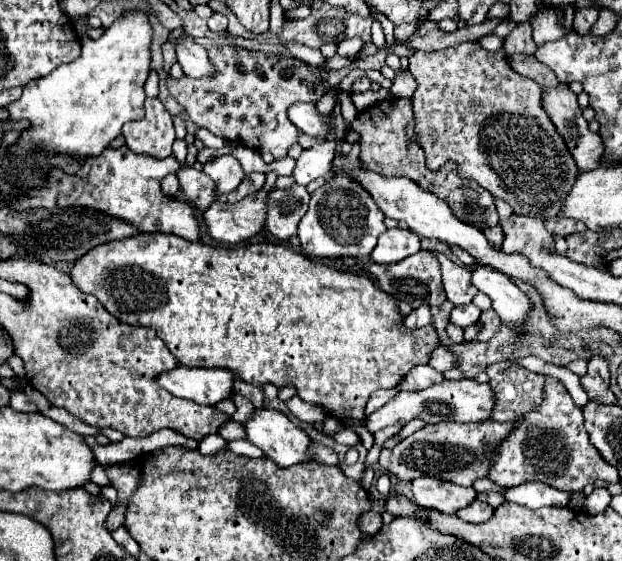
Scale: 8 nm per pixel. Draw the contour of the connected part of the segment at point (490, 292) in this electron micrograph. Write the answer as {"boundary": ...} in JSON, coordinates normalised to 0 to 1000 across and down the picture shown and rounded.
{"boundary":[[[767,471],[757,488],[757,503],[789,531],[793,553],[818,581],[838,578],[844,570],[844,560],[850,560],[850,531],[818,496],[812,496],[812,488],[793,481],[789,474]]]}

